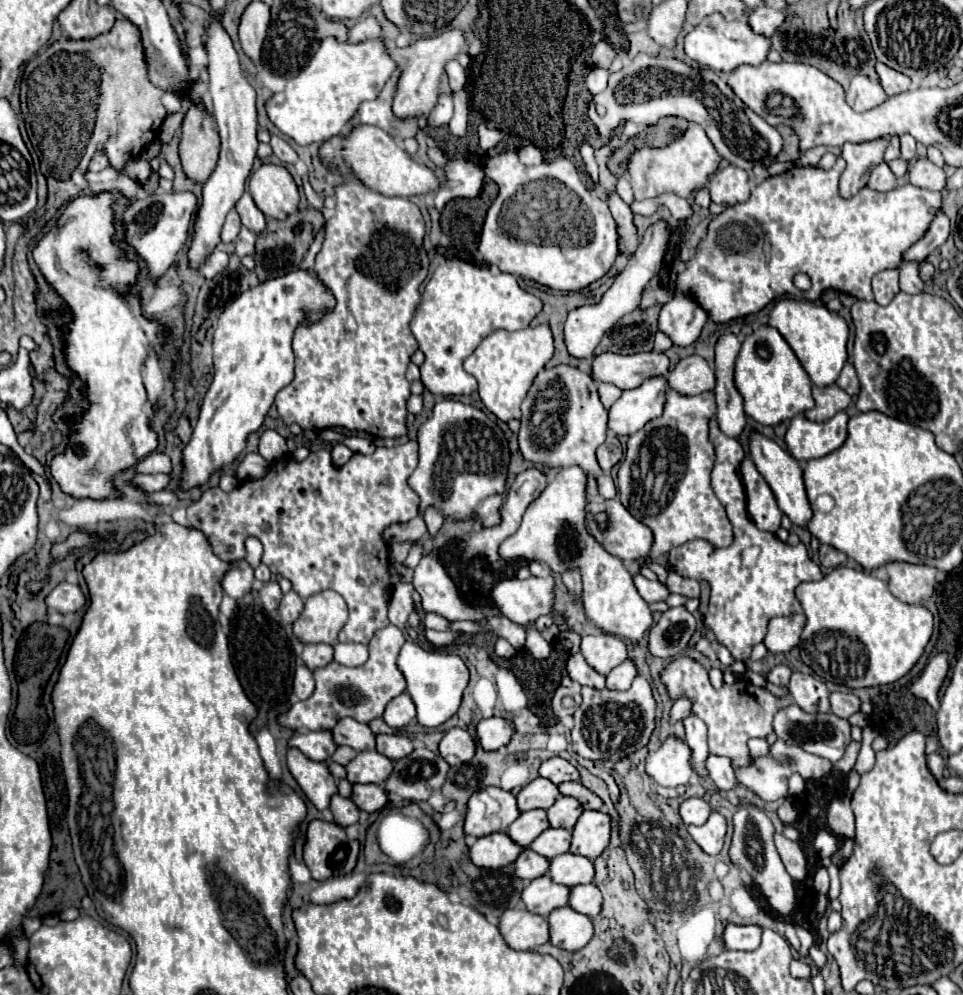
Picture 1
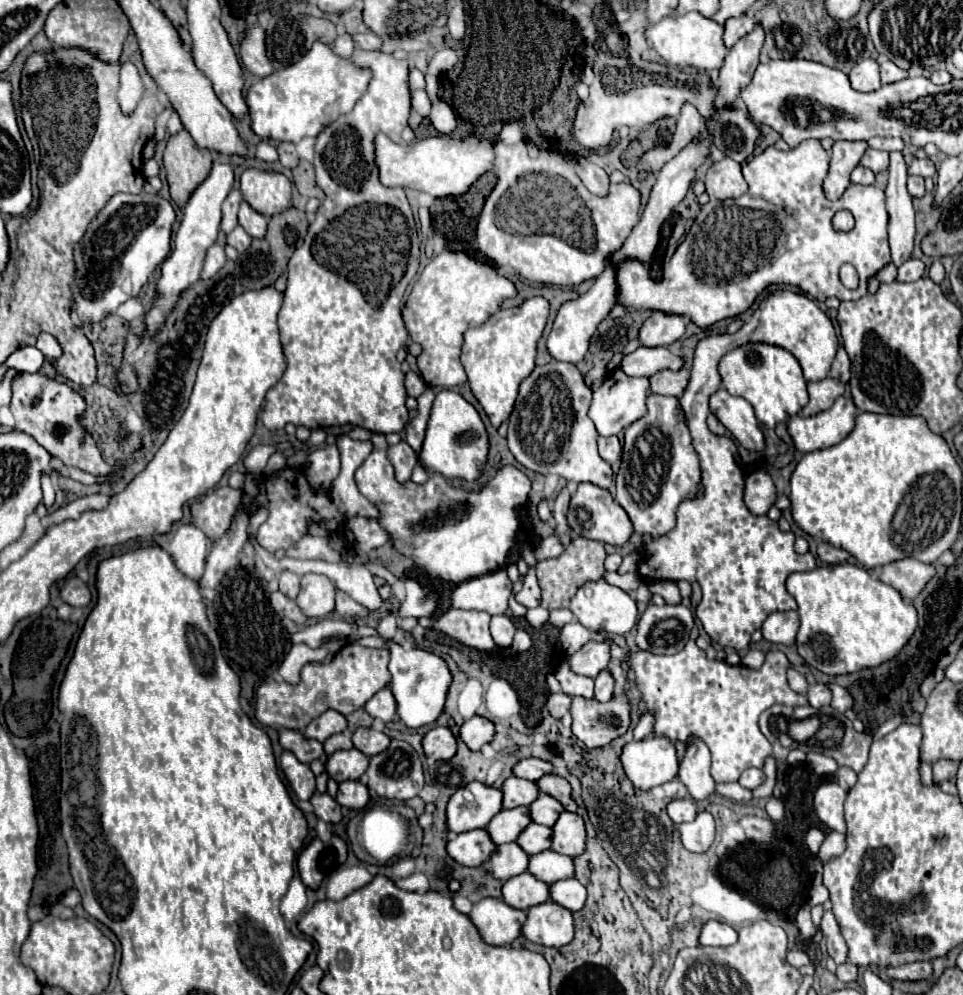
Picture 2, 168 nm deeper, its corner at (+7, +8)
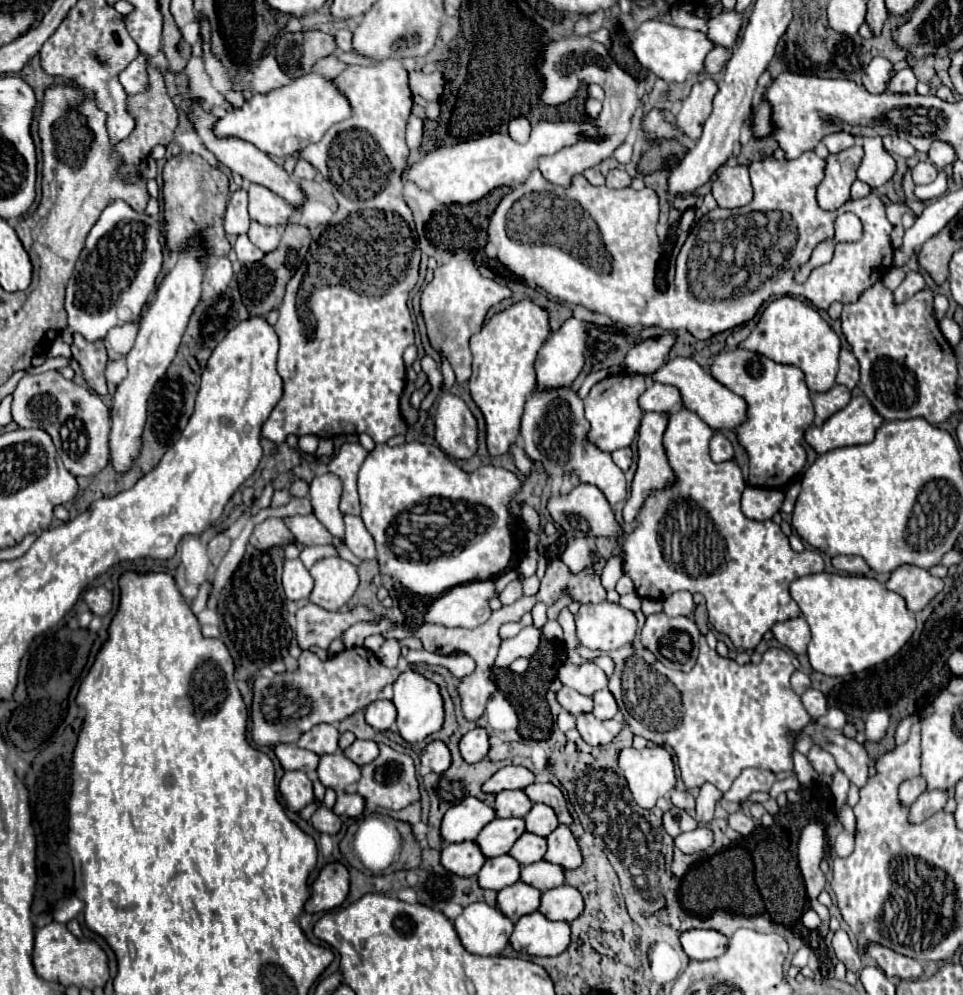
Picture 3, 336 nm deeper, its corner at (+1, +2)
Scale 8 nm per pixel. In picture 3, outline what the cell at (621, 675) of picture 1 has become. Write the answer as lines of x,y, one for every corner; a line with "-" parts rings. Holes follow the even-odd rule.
609,690
595,692
593,694
593,702
595,702
595,708
593,708
595,718
599,718
599,720
611,720
611,718
617,716
619,708
615,706
615,698
611,698

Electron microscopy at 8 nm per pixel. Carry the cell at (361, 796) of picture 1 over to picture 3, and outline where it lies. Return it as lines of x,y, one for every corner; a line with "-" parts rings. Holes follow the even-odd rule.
351,792
351,794
339,794
337,796
337,802
333,806
333,812
337,816
347,816
347,818
357,818
361,816
365,804
363,804
363,798
359,798
359,794

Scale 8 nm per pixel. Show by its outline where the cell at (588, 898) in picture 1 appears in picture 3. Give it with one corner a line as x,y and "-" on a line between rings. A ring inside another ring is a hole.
557,886
541,894
539,912
549,920
573,922
583,912
583,898
573,886

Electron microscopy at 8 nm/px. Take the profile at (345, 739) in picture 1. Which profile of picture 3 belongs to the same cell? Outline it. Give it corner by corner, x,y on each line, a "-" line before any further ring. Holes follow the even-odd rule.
319,724
319,726
313,726
311,730
303,732
301,738
297,740
297,746
321,756
321,754
337,752
339,750
337,740
339,740
339,732
333,724

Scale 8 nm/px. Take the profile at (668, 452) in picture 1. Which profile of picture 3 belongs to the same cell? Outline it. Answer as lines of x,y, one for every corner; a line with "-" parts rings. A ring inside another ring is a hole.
645,414
643,424
639,428
639,466
631,484
631,498
623,506
623,520
633,522
639,514
639,506
643,506
643,498
647,498
647,490
659,490
659,486
667,486
667,478
671,478
671,470
667,470
667,458
663,458
663,430
667,428
667,416
663,414

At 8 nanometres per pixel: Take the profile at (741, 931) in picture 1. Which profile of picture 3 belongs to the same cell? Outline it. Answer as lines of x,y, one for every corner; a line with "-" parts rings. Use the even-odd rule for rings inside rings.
687,930
679,942
689,960
711,960
727,950
727,938
715,930

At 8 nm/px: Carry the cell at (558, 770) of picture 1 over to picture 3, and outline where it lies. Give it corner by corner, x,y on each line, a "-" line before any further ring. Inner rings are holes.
505,766
497,770
487,782
483,782
481,790
487,794
499,794
501,790
515,790
527,788
535,782
535,774
523,766

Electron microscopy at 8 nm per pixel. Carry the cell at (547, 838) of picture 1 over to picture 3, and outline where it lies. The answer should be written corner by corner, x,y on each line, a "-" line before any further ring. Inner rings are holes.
525,832
517,838
513,848
509,850
509,856
513,856
521,866
525,866
525,864
539,862
543,858
545,850
547,850
545,838
541,838
537,834
531,834
531,832

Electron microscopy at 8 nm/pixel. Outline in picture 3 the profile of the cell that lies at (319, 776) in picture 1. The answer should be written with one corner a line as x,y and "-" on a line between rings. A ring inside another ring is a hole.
285,772
279,782
279,794
291,812
299,812
313,802
313,784
305,772

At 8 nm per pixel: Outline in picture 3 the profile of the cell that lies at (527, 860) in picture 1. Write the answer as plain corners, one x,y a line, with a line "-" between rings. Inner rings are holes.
509,854
497,856
497,858
489,858
485,860
483,868
477,874
477,882
483,890
495,890
499,892
505,886
511,886
519,880
519,870
521,864
515,862
515,858
511,858

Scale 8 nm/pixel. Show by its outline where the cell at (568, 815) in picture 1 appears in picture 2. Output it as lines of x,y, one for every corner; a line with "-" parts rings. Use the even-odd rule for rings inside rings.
541,792
539,798
529,806
529,810
531,810
531,820
533,820
533,822
543,824
543,826
553,826
553,824
557,822
559,814
561,814
565,808
563,808
563,804
561,804
557,798

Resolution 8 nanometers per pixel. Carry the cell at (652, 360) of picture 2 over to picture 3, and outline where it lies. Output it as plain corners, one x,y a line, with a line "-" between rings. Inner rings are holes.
675,358
675,360
669,360
667,364
663,364
649,378
655,380
655,382
661,382
661,384
675,386
679,390
679,394
681,394
683,404
691,412
695,412
713,430
719,430
719,428
735,430
735,426
739,426
747,418
747,404
743,402
743,398
739,398
737,394
731,394
731,390
727,390
723,384
715,382
715,378
711,378
711,374
707,374
707,370
703,370
691,358

